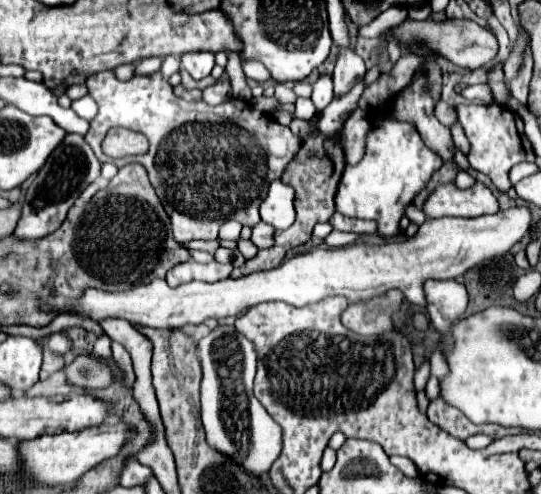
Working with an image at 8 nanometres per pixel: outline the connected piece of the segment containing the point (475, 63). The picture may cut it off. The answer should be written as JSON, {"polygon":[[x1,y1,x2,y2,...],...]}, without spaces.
{"polygon":[[431,18,425,22,405,20,403,24,399,24,393,30,393,34,401,36,401,48,403,50,407,50,407,44,413,38,421,38,433,52,443,54,453,64,463,66,463,68,485,66,487,62,491,62,497,56,497,38,489,30,485,30,483,26,479,26,477,22,471,22,471,20,445,20,445,22,433,22]]}

